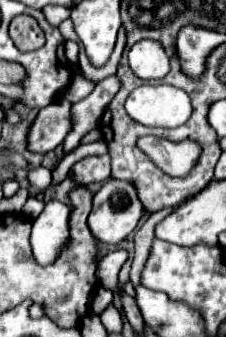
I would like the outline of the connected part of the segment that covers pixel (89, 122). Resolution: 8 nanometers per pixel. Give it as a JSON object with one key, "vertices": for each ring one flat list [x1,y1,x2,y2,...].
{"vertices":[[110,75,110,77,102,79,100,83,96,83,96,89,86,99,72,105,74,127,72,127,70,135,64,139,64,143,62,143,64,155,80,145,82,135,96,129,104,109,108,107,108,103,118,93,118,87,122,87,122,83,118,83,118,75]]}

